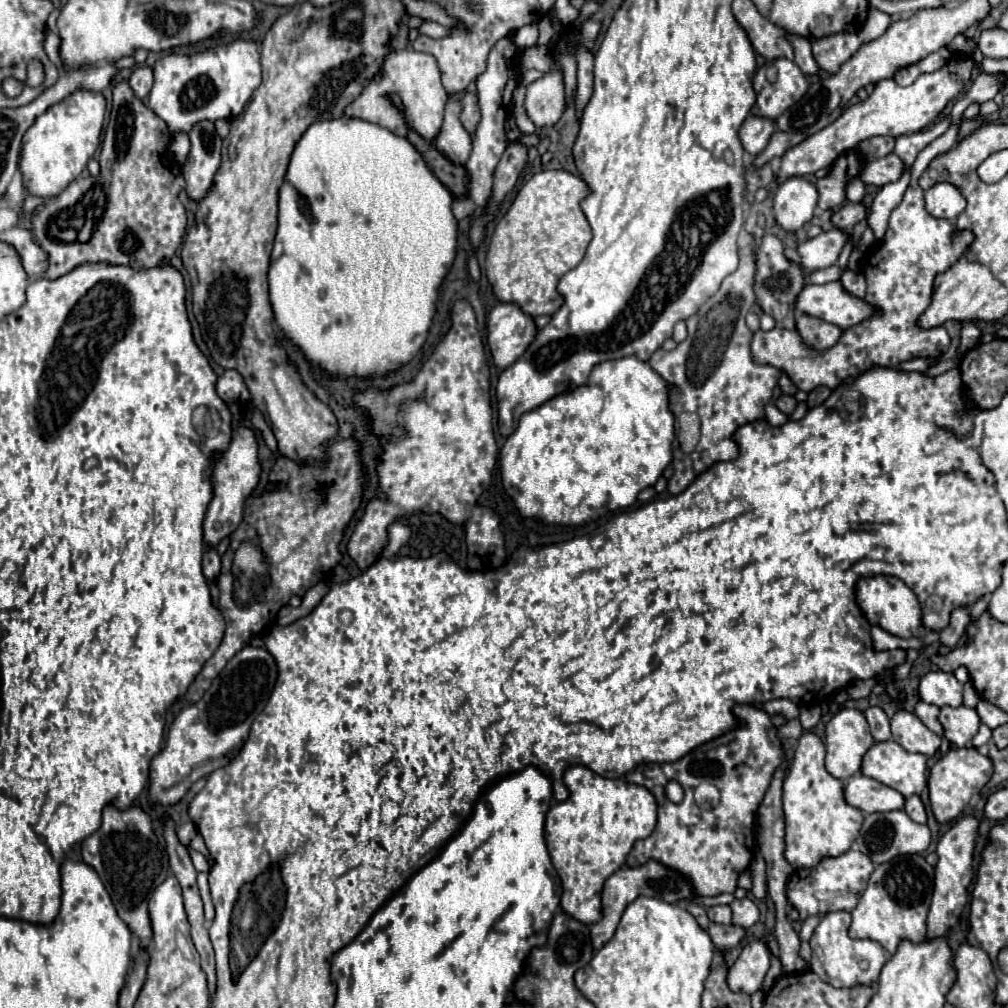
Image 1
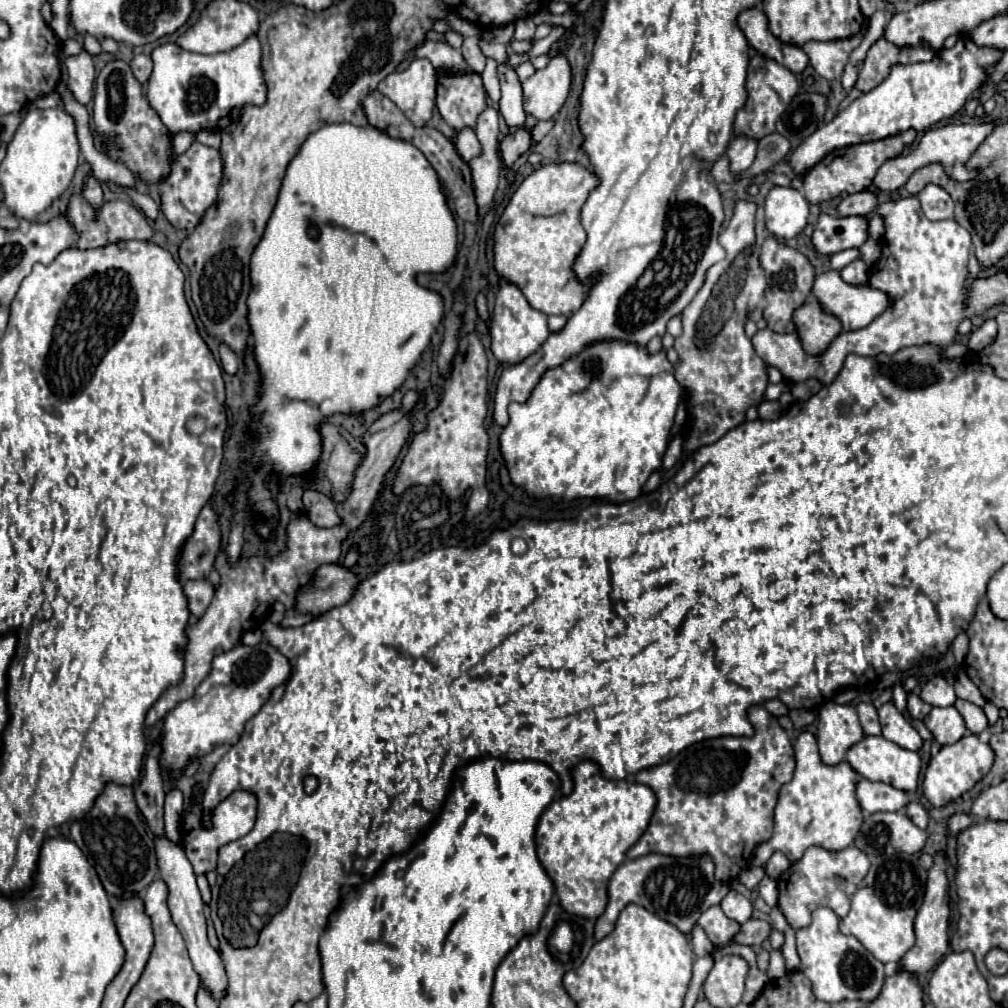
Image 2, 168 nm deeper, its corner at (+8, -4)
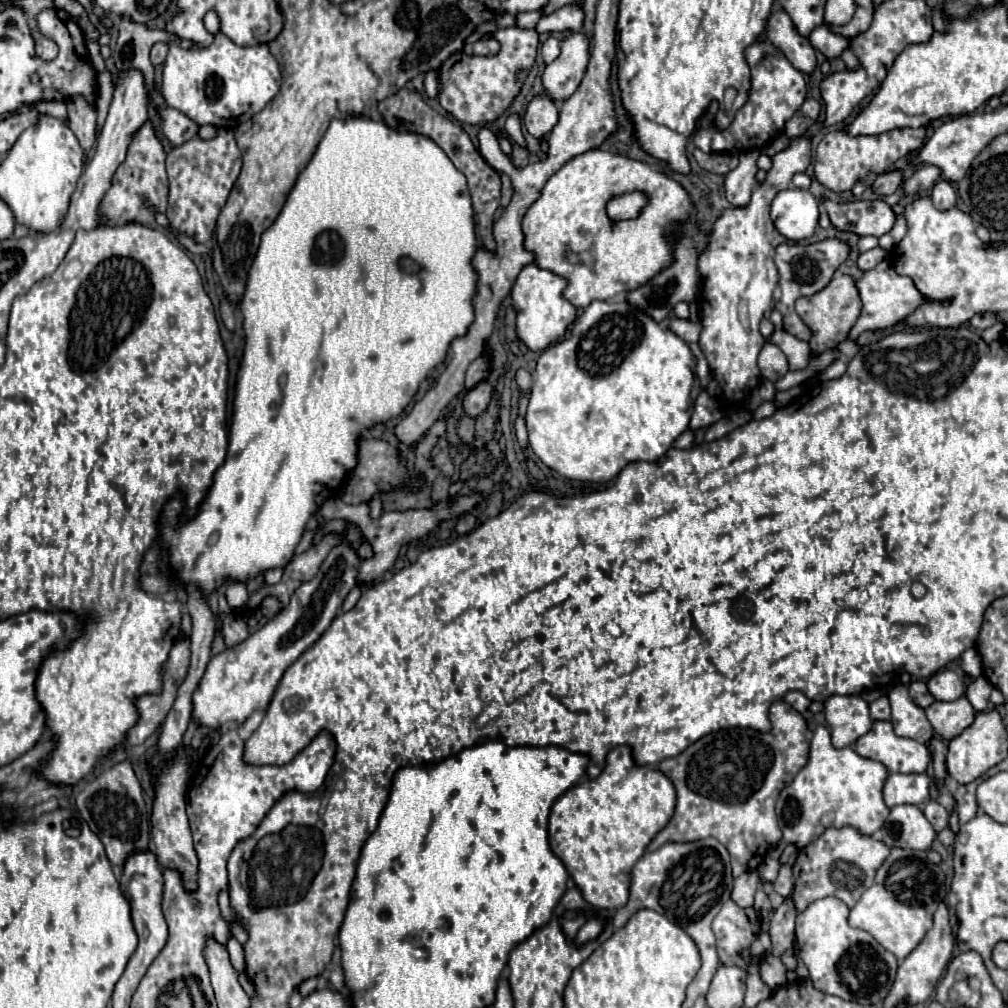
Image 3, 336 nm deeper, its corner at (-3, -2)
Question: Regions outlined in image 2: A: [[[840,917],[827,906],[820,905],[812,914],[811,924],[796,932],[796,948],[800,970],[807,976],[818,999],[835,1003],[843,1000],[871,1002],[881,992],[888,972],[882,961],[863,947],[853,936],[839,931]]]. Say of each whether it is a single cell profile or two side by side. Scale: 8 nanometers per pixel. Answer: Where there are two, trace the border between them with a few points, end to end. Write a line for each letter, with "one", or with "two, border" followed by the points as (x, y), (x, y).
A: one

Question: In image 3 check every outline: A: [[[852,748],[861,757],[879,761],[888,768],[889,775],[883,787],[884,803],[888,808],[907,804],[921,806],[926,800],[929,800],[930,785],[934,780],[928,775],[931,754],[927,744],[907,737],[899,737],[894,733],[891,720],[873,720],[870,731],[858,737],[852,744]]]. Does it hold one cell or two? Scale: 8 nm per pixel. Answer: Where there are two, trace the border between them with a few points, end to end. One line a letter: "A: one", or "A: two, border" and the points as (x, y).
A: two, border (927, 772), (908, 773), (889, 773)

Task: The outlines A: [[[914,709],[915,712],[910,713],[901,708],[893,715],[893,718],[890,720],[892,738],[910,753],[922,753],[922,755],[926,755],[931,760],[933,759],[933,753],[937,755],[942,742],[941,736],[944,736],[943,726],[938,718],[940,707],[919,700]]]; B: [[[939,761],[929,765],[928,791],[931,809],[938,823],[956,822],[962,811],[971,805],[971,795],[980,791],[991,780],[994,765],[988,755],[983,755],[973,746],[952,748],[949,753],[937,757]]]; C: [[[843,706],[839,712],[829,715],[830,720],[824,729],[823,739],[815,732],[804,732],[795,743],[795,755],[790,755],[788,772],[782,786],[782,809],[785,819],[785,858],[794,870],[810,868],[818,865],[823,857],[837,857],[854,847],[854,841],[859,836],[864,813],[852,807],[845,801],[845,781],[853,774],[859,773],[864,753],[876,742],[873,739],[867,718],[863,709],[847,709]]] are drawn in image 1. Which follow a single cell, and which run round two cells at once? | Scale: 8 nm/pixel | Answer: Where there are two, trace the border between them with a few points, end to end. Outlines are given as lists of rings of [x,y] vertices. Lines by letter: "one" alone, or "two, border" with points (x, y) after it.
A: two, border (913, 714), (930, 730), (940, 736)
B: one
C: two, border (823, 739), (825, 747), (824, 766), (830, 774), (844, 781)

